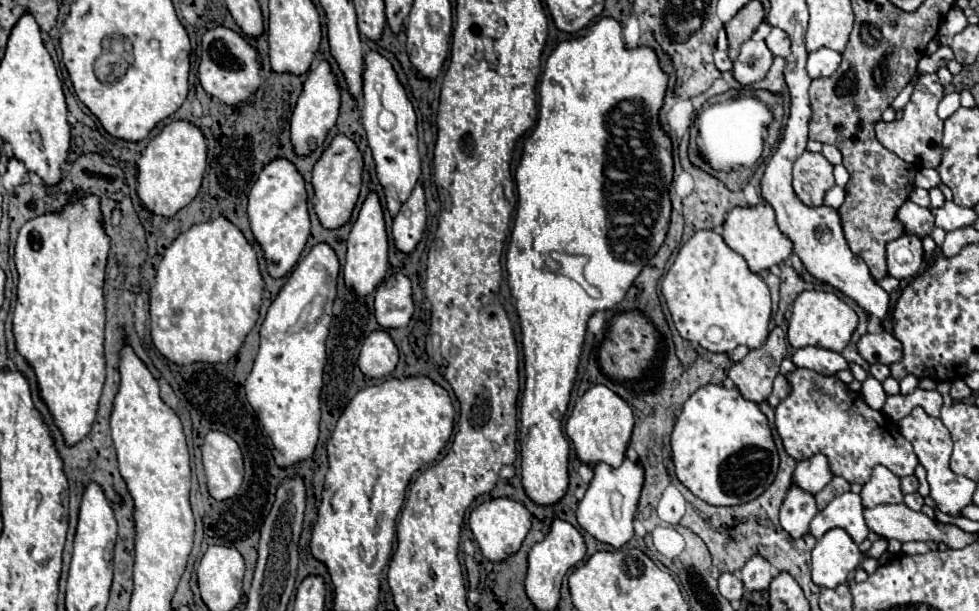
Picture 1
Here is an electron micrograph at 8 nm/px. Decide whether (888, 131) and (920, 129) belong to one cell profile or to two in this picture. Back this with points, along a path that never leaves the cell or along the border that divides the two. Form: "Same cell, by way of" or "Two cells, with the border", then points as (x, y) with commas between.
Same cell, by way of (904, 134)

